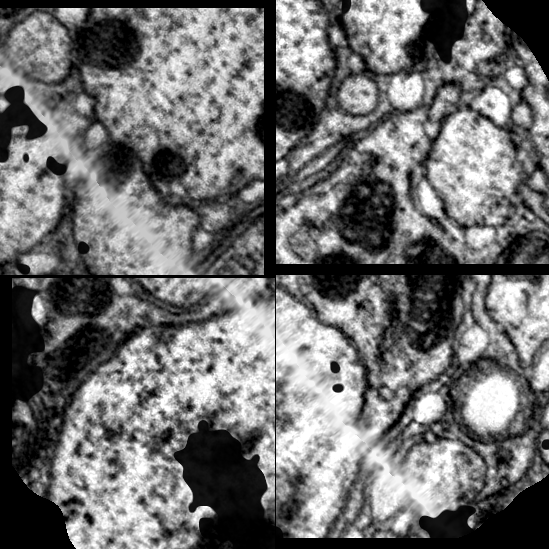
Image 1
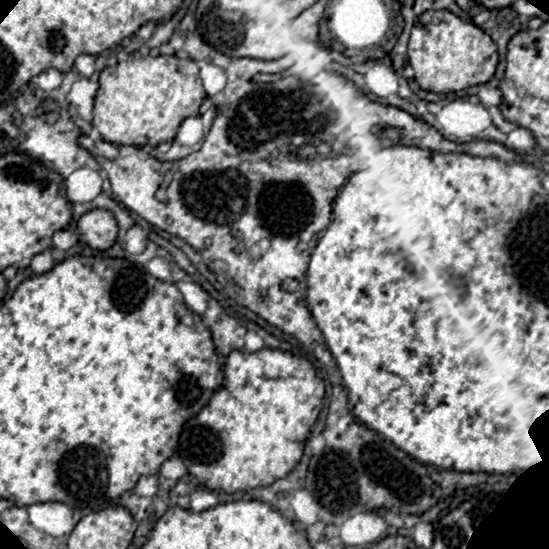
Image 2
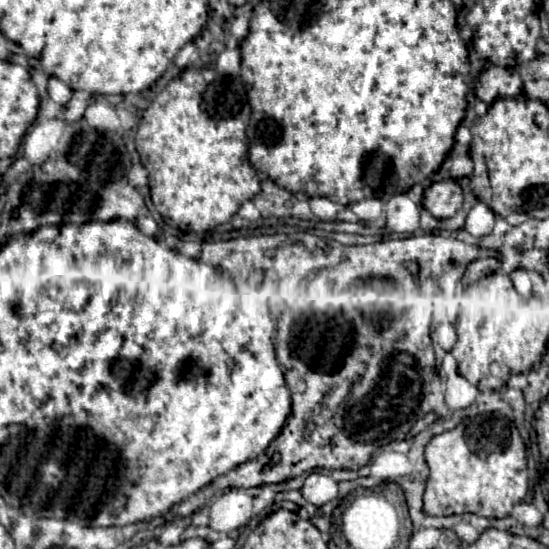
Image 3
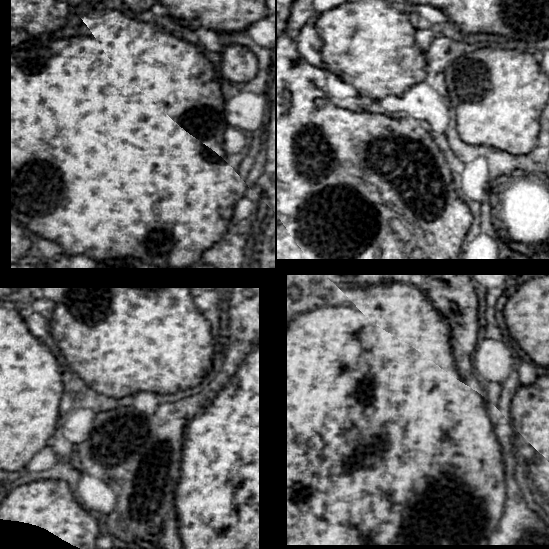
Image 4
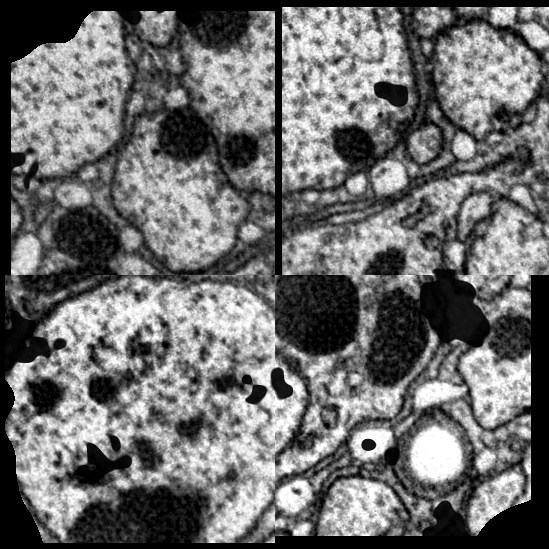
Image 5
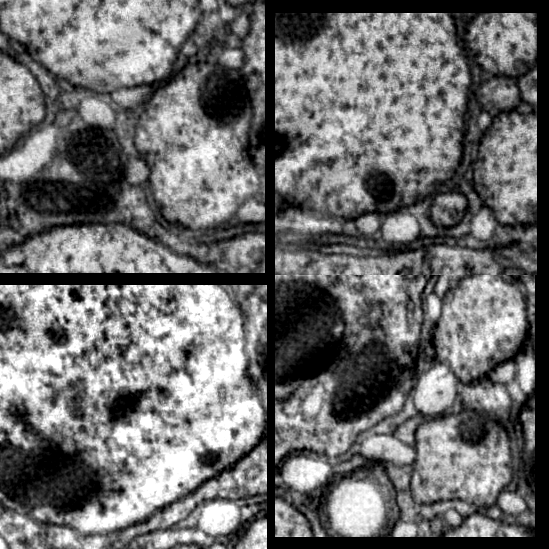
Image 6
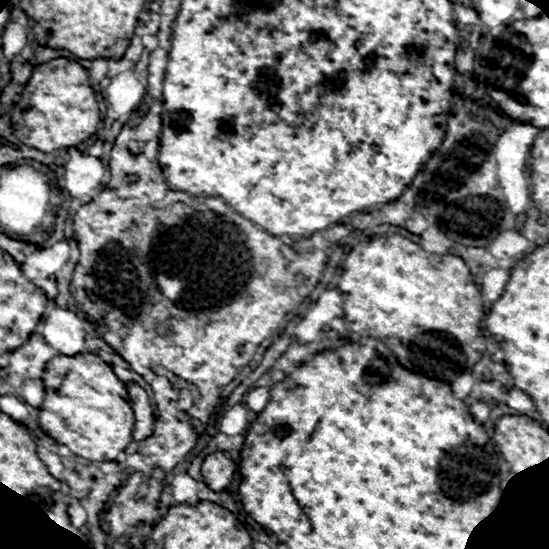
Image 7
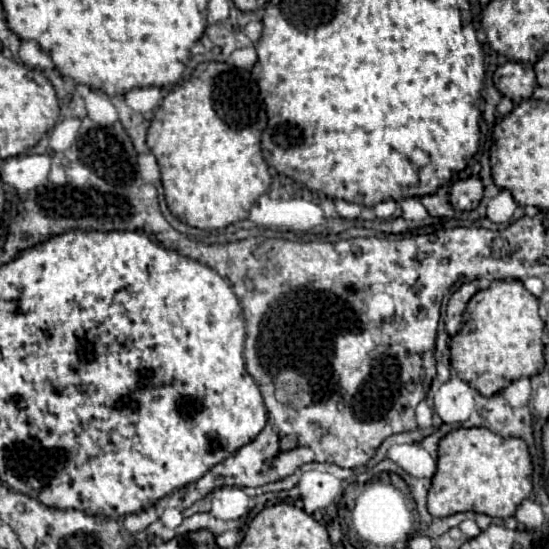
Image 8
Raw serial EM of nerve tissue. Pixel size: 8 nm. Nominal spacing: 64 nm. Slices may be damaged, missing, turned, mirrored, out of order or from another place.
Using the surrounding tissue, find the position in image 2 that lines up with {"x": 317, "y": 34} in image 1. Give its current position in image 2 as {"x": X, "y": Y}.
{"x": 50, "y": 284}

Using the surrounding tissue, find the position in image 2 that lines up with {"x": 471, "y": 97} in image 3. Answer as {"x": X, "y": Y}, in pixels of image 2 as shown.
{"x": 8, "y": 288}

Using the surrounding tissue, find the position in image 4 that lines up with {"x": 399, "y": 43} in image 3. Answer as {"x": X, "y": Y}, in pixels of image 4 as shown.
{"x": 100, "y": 99}

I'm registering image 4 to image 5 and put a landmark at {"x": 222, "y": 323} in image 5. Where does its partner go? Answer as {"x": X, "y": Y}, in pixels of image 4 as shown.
{"x": 311, "y": 360}

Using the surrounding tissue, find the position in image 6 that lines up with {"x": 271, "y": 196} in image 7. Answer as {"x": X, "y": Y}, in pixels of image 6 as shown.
{"x": 208, "y": 337}

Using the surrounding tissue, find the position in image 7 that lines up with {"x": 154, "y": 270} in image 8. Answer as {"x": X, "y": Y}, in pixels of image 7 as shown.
{"x": 354, "y": 184}

